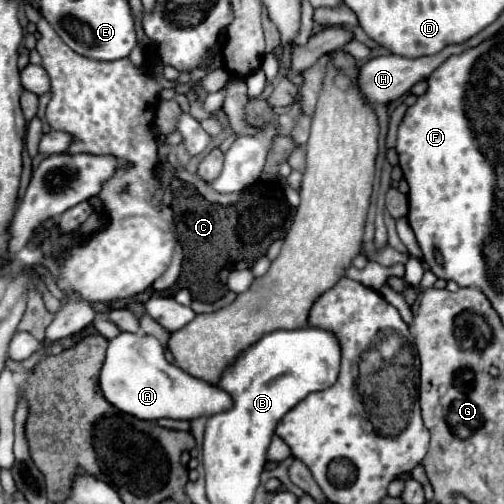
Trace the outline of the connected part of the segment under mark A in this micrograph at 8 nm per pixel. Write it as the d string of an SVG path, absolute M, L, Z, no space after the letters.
M120 333L108 341L105 361L100 373L100 387L104 397L124 413L138 419L180 419L192 421L196 417L210 417L232 407L232 397L204 379L184 373L164 357L164 347L156 337Z

